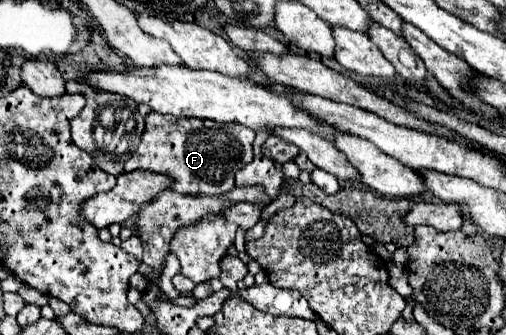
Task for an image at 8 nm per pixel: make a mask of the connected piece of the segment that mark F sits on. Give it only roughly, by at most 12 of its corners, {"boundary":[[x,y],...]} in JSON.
{"boundary":[[149,113],[125,169],[221,195],[253,159],[239,123]]}

